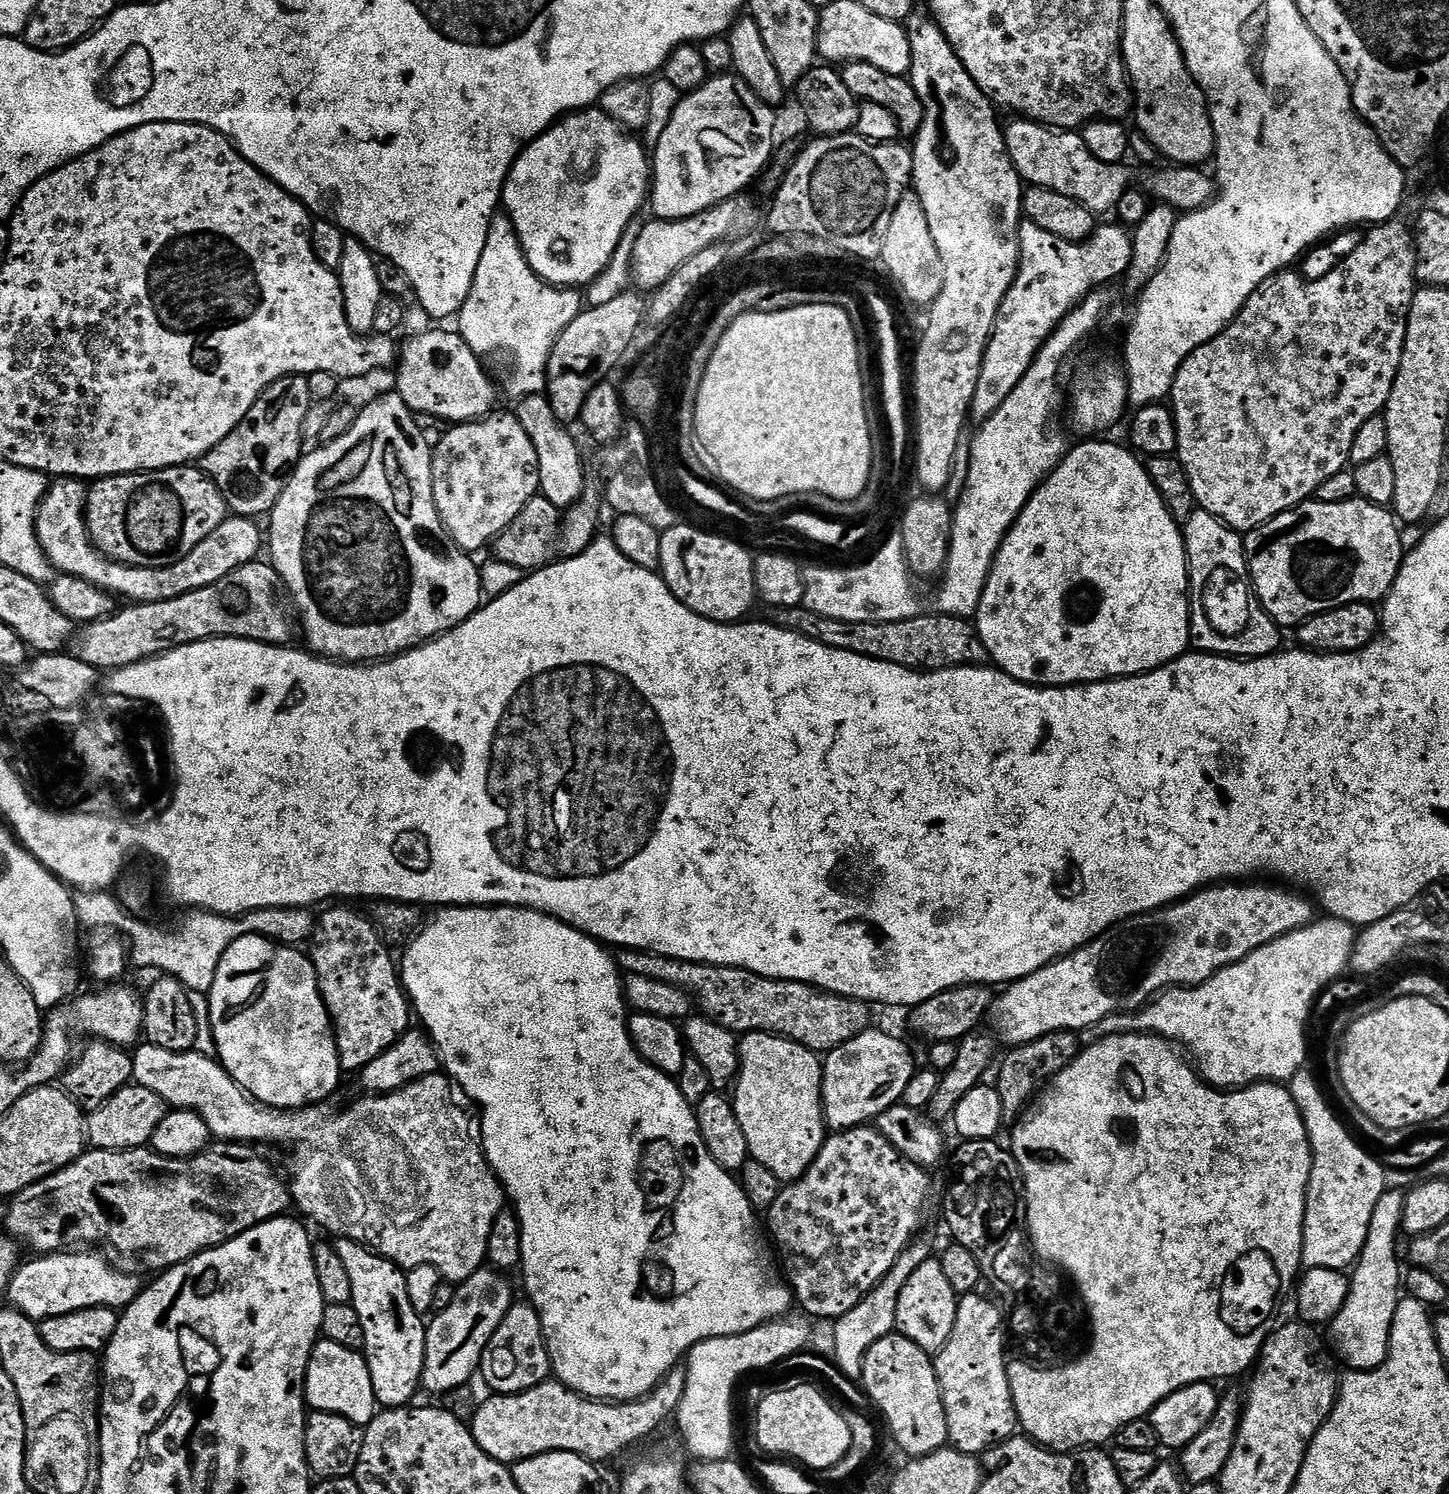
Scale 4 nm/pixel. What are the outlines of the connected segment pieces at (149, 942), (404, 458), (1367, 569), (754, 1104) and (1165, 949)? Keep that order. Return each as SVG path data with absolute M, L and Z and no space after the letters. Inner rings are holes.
M107 891L80 892L76 896L76 917L85 929L111 930L119 934L126 941L130 949L130 960L133 965L140 968L157 968L157 973L173 976L175 980L181 980L188 991L193 994L206 994L214 986L214 974L218 970L218 962L222 962L222 954L238 942L238 938L247 936L265 936L267 940L274 940L278 944L300 946L311 937L314 931L314 916L306 908L267 908L257 912L247 912L244 916L220 916L217 912L192 910L187 913L188 917L177 928L159 928L156 924L143 924L143 919L129 913L119 899L116 900Z
M399 394L380 396L373 404L359 409L354 426L329 444L321 443L312 453L301 455L300 463L292 469L288 484L282 490L278 502L272 507L272 525L266 528L266 548L272 551L270 563L288 585L288 592L296 602L298 620L302 625L302 636L308 639L307 647L317 656L337 662L379 662L385 658L399 656L412 648L435 640L436 637L456 628L463 620L470 618L482 604L480 591L480 569L477 561L464 552L450 538L434 506L434 482L432 481L433 445L428 444L424 432L415 424L414 413L402 402Z
M1313 498L1299 504L1297 508L1291 508L1282 514L1278 514L1270 522L1258 526L1253 532L1249 532L1244 536L1244 550L1248 554L1248 571L1252 574L1252 587L1256 590L1260 605L1272 615L1272 619L1277 624L1281 626L1287 626L1287 624L1299 626L1304 621L1309 620L1311 616L1317 616L1326 610L1334 610L1338 606L1346 606L1347 604L1375 605L1377 602L1383 601L1388 591L1394 586L1394 582L1398 578L1400 564L1404 561L1406 555L1406 547L1404 548L1403 542L1400 541L1400 531L1402 531L1401 525L1387 507L1371 504L1369 500L1359 498L1346 502L1322 502Z
M745 1032L739 1037L740 1070L734 1081L736 1089L730 1092L734 1114L738 1114L738 1126L746 1134L746 1146L751 1159L762 1162L774 1178L791 1182L802 1178L806 1170L818 1158L826 1139L826 1121L822 1102L822 1078L824 1066L821 1057L784 1036L771 1036L768 1032Z
M1217 882L1199 889L1185 900L1169 904L1166 908L1125 920L1069 956L1034 970L1034 974L1026 978L1013 980L1001 991L1004 992L1001 996L995 997L991 1007L990 1022L992 1020L996 1027L995 1035L1003 1043L1005 1040L1008 1046L1015 1046L1034 1042L1051 1032L1079 1033L1080 1029L1102 1022L1102 1018L1116 1013L1139 1012L1165 989L1205 983L1259 947L1313 923L1313 901L1307 895L1287 887L1271 888L1268 884L1252 883L1256 882Z

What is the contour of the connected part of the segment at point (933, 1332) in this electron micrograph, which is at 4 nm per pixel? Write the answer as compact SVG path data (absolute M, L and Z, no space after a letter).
M930 1258L914 1270L914 1275L906 1282L902 1295L898 1297L898 1314L896 1315L896 1332L910 1338L914 1346L935 1354L946 1346L950 1330L954 1330L954 1318L958 1314L958 1297L954 1286L950 1286L946 1274L942 1271L939 1259Z

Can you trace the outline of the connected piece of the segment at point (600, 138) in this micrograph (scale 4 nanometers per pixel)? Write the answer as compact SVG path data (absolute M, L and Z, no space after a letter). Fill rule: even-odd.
M593 106L579 112L571 113L552 125L548 131L543 132L539 138L533 140L527 148L521 152L520 157L514 162L510 174L504 183L504 195L502 197L502 208L512 218L512 225L516 227L516 233L520 244L524 247L526 258L536 274L541 276L548 284L554 284L558 288L583 289L583 284L596 280L608 268L612 255L620 248L624 240L624 231L632 224L632 219L640 212L640 207L645 207L650 196L650 152L643 143L636 141L633 133L625 130L614 118L600 111L599 107Z

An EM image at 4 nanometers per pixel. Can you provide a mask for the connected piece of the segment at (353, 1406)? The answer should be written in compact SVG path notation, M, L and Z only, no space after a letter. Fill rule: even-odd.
M323 1338L317 1340L310 1354L308 1377L304 1379L304 1398L313 1412L338 1414L361 1426L368 1425L378 1411L374 1382L370 1382L370 1370L363 1355L357 1349L338 1346L338 1342Z

